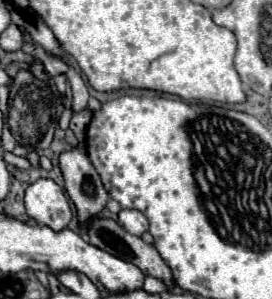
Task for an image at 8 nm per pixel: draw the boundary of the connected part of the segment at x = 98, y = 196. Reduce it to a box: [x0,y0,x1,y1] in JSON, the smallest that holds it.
[60,142,108,234]

